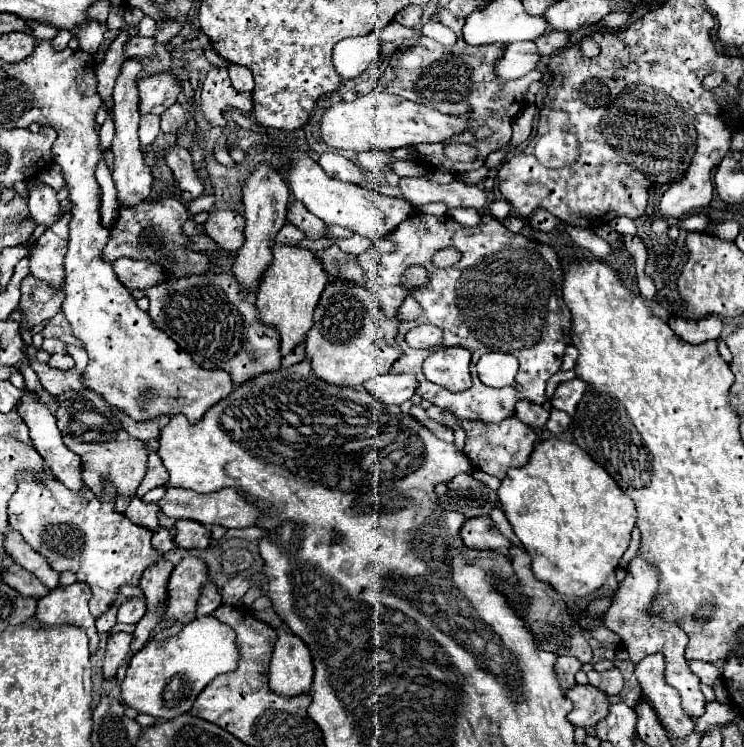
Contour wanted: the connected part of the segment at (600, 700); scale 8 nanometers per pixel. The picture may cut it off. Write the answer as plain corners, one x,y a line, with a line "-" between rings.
577,684
567,692
567,698
573,700
573,710
567,714
567,720
573,726
583,726
585,730
593,728
599,720
609,714
609,696
603,690
597,690
589,684

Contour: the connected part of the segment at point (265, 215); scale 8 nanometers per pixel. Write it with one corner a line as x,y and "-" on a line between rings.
259,166
247,180
243,188
243,204
245,204
245,244
237,252
237,258
231,266
231,274
237,278
237,284
241,292
257,292
263,272
269,268
273,260
273,244
277,232
285,224
285,214
287,214
287,204
289,204
289,188
283,176
279,176
275,170
269,166

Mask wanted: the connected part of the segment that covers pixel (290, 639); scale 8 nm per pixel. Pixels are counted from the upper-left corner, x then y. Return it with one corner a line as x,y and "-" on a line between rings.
277,628
277,642
269,666
269,686
281,696
309,692
313,680
311,652
305,642
285,628

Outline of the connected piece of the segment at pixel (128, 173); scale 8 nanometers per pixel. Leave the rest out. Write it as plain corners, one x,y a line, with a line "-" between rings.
135,58
125,60
121,74
115,82
115,90
113,90
113,120
115,120
115,138
111,144
111,152
115,156
115,164
113,164
113,182
117,188
117,200
121,206
135,206
139,202
143,202
149,192
151,192
151,184
153,184
153,176
151,176
151,168
143,162
143,154
139,148
139,138
137,138
137,126
139,126
139,92
137,92
137,74
141,72
141,64

